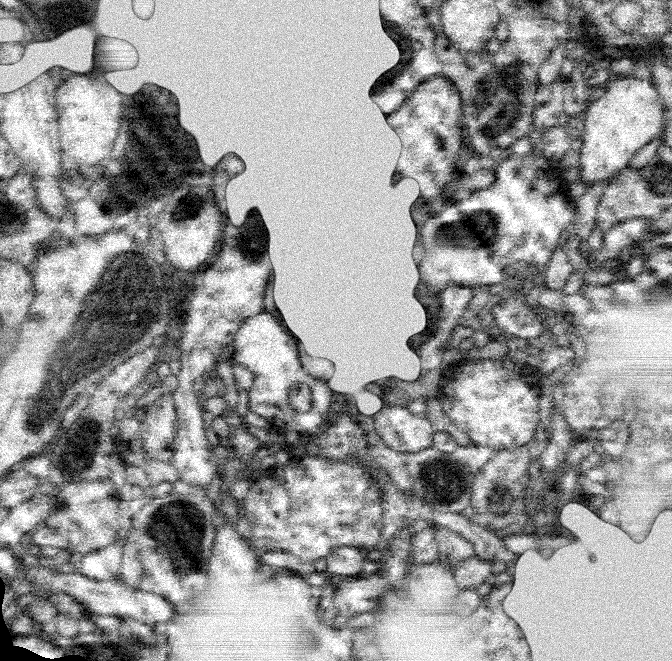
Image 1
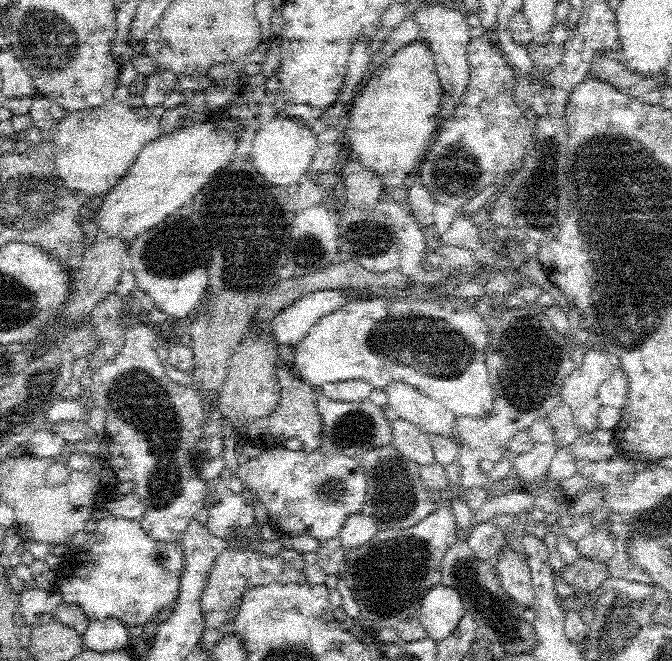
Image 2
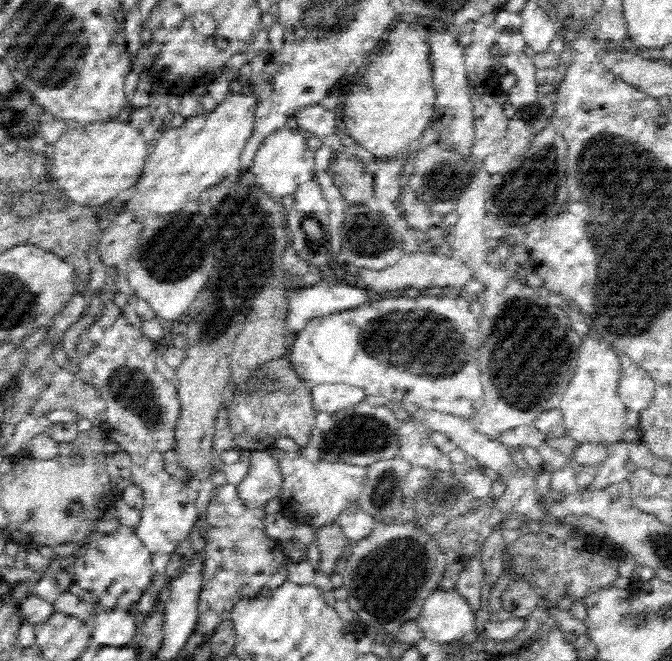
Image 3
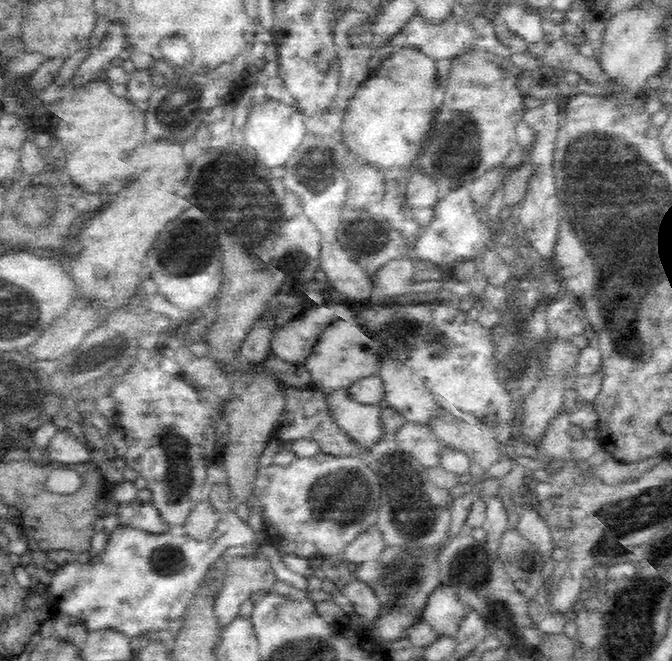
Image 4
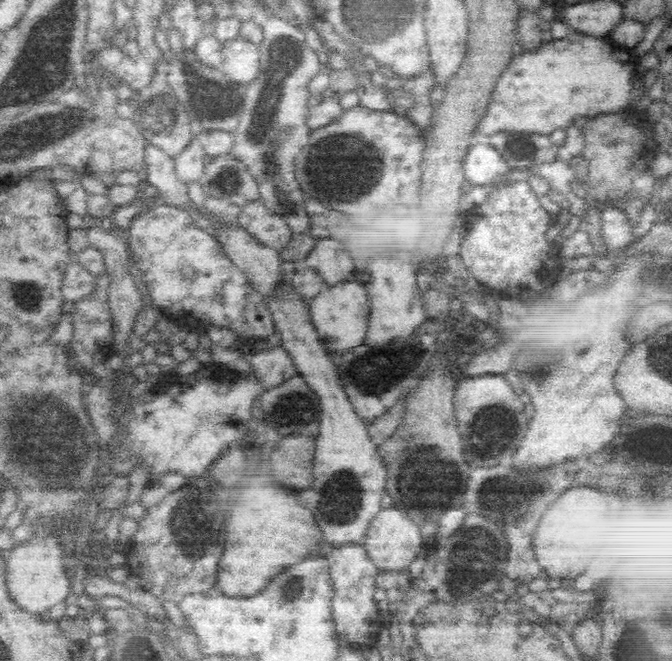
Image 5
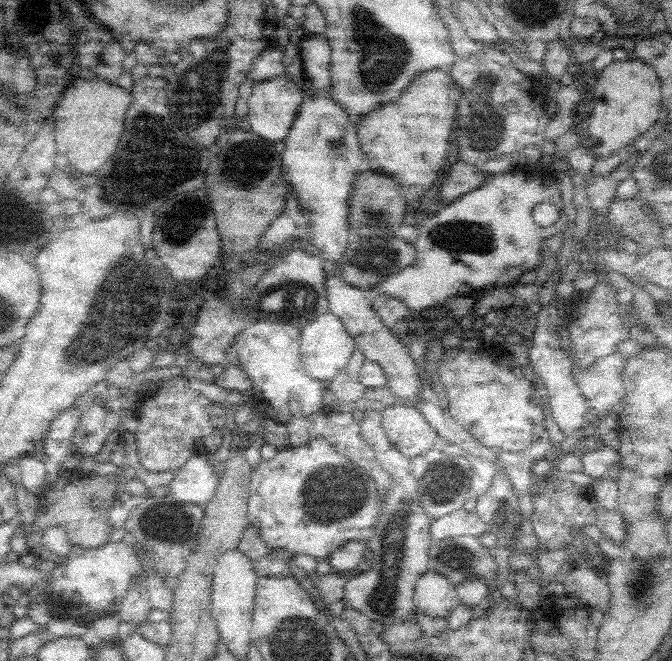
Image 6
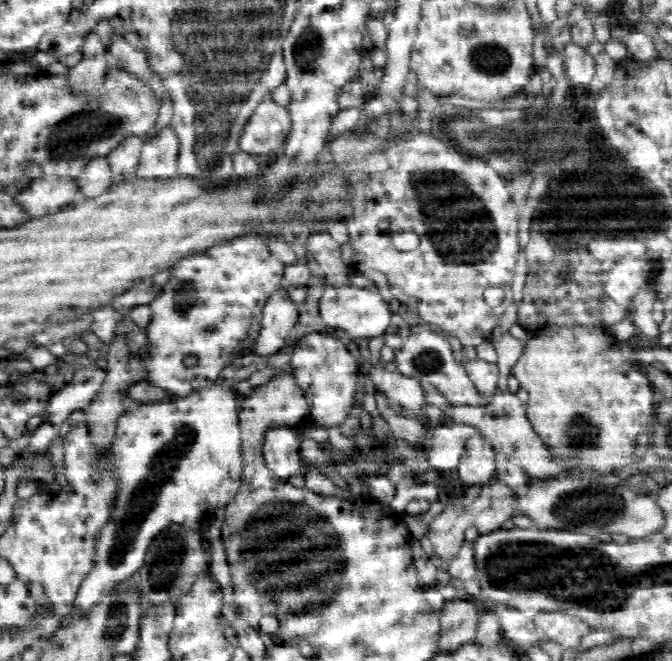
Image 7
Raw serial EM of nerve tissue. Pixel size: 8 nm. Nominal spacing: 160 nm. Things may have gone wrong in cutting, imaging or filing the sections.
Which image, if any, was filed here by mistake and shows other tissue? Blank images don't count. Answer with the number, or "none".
7

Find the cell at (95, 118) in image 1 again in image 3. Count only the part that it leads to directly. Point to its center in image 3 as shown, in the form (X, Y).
(96, 164)

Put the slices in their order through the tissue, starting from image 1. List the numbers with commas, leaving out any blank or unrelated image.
1, 6, 5, 4, 2, 3

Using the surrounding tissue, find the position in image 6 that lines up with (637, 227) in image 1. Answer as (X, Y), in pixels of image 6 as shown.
(637, 227)

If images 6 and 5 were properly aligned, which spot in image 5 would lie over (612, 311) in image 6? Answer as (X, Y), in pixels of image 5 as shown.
(60, 346)

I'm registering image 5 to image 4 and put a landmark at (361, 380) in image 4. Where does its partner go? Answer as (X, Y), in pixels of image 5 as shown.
(321, 287)

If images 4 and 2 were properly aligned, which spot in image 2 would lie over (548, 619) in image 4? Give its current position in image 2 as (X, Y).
(539, 613)

